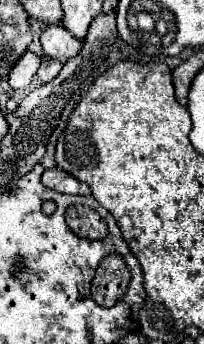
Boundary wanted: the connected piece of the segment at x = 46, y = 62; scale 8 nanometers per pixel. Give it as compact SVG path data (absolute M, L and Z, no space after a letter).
M44 58L44 60L42 60L42 66L38 68L38 78L46 84L46 82L50 82L50 80L60 72L60 68L62 68L60 62L56 62L56 60L52 60L52 58Z

